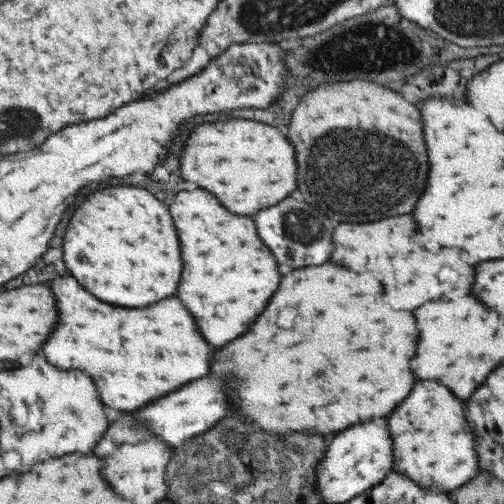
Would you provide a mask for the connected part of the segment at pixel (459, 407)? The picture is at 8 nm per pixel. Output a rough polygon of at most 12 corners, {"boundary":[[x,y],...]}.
{"boundary":[[416,382],[388,415],[392,470],[450,491],[479,472],[467,402]]}

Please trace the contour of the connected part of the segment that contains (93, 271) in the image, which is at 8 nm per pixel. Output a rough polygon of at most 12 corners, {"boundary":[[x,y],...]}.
{"boundary":[[134,186],[96,190],[64,236],[96,298],[146,308],[176,296],[170,210]]}

